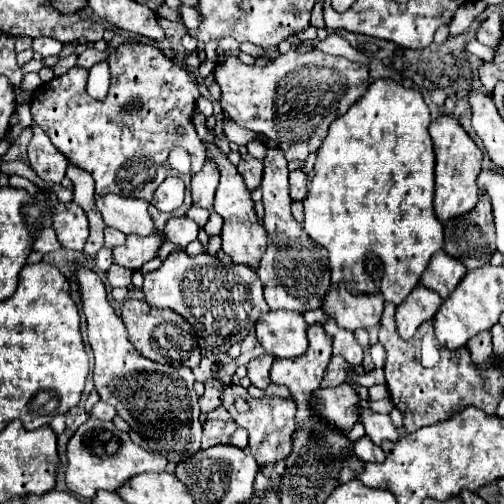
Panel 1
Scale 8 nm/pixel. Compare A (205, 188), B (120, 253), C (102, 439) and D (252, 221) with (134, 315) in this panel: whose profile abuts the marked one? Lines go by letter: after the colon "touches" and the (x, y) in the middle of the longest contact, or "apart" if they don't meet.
A: apart
B: apart
C: apart
D: apart

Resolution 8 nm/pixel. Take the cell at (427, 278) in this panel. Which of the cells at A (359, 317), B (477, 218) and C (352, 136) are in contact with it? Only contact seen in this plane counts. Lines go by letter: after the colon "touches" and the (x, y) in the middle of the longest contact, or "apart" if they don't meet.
A: apart
B: touches (455, 258)
C: touches (427, 264)

